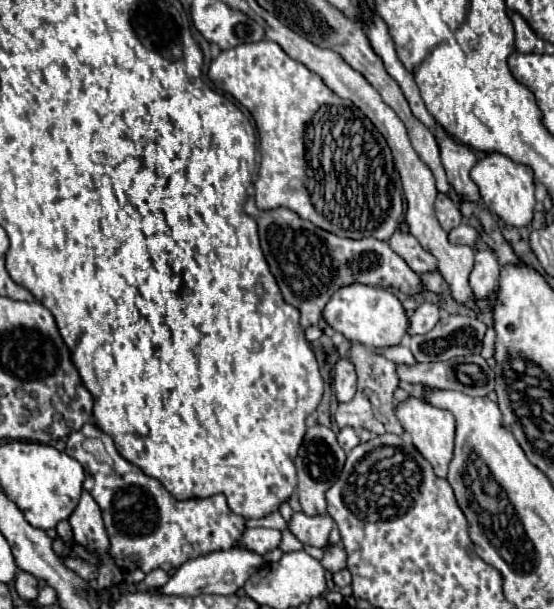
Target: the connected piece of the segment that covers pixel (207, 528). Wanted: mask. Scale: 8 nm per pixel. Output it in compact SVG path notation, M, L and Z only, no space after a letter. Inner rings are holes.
M88 422L82 426L82 430L72 432L66 442L66 454L76 458L84 466L84 490L92 494L92 498L102 510L104 528L110 540L108 554L124 572L138 568L148 574L154 568L180 568L188 560L182 554L182 544L188 542L194 546L190 558L204 556L206 552L234 548L246 528L246 518L234 514L226 504L226 496L222 494L208 498L176 500L170 492L166 492L166 488L162 488L156 478L146 476L138 466L124 460L118 454L112 438L104 434L96 424ZM84 438L100 438L112 458L112 466L98 462L92 454L88 454L82 448Z

